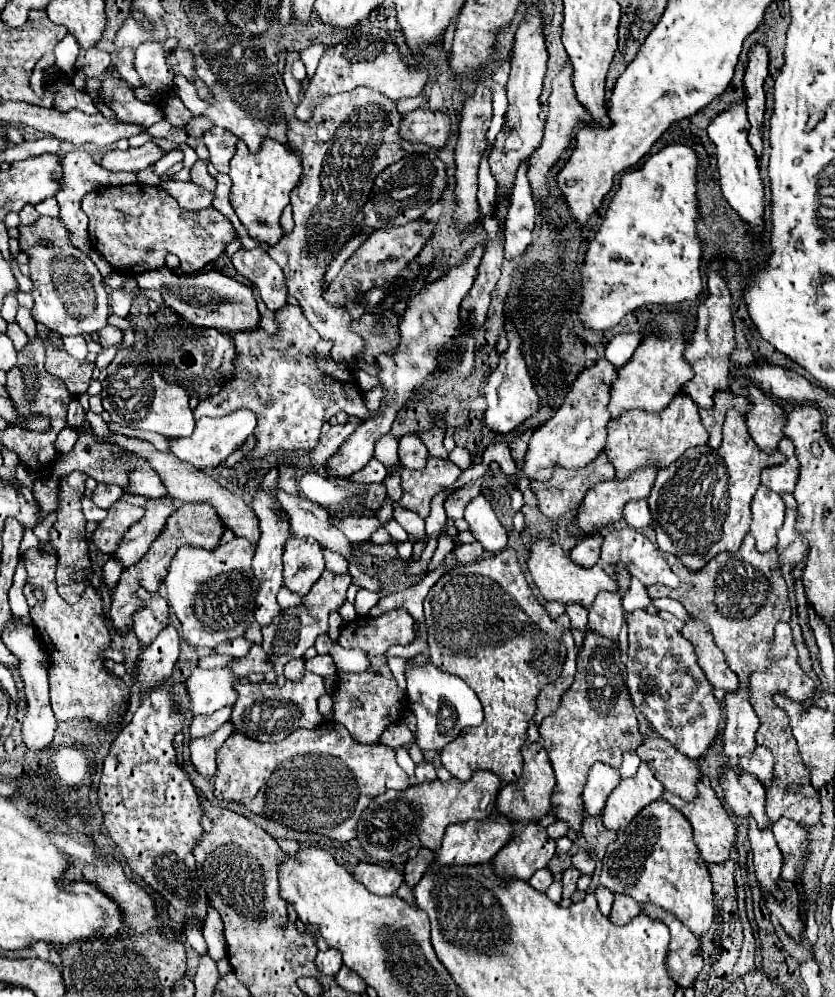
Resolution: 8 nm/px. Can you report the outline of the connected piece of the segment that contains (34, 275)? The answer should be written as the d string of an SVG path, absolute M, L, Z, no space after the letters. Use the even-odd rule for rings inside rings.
M42 216L32 226L20 226L20 248L30 256L30 280L34 282L32 316L36 322L46 324L60 336L94 334L106 326L110 308L102 276L86 254L70 246L62 220ZM42 240L50 240L50 246L42 246Z

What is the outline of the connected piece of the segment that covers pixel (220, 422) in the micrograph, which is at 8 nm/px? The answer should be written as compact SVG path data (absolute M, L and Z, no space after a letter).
M236 410L234 414L222 416L222 418L200 418L196 422L196 430L188 438L176 438L170 440L170 452L176 454L180 460L190 462L196 468L206 466L218 466L222 460L226 460L238 446L246 442L246 438L254 432L256 426L256 414L250 410Z

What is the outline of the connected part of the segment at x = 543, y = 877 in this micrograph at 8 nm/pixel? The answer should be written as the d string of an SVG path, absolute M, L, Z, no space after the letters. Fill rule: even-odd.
M542 868L542 870L534 872L534 876L528 880L528 884L534 886L536 890L544 892L544 890L552 884L552 874L550 874L550 870L548 870L548 868Z

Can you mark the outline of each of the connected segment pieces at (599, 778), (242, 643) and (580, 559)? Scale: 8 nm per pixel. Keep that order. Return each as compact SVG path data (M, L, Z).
M592 766L588 774L588 782L582 792L582 802L584 802L584 812L588 816L600 816L602 806L606 804L606 798L618 786L620 782L620 772L610 770L610 766Z
M236 638L236 640L230 640L230 642L224 642L222 646L214 648L216 654L226 654L230 658L240 658L246 654L246 650L250 650L250 642L246 638Z
M598 534L598 538L584 538L582 542L578 542L572 548L570 560L582 568L592 568L600 558L600 546L602 546L600 534Z

